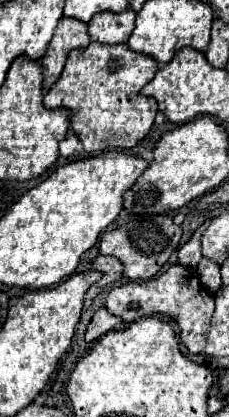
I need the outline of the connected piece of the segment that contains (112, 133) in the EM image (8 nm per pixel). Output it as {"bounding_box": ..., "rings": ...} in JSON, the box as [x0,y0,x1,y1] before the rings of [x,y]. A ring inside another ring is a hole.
{"bounding_box":[45,43,159,155],"rings":[[[89,43],[85,49],[73,49],[59,81],[47,91],[45,105],[49,109],[73,109],[73,133],[79,135],[89,155],[109,149],[131,149],[149,133],[159,111],[153,97],[141,95],[141,87],[153,79],[157,69],[159,63],[155,59],[131,51],[127,43]]]}

